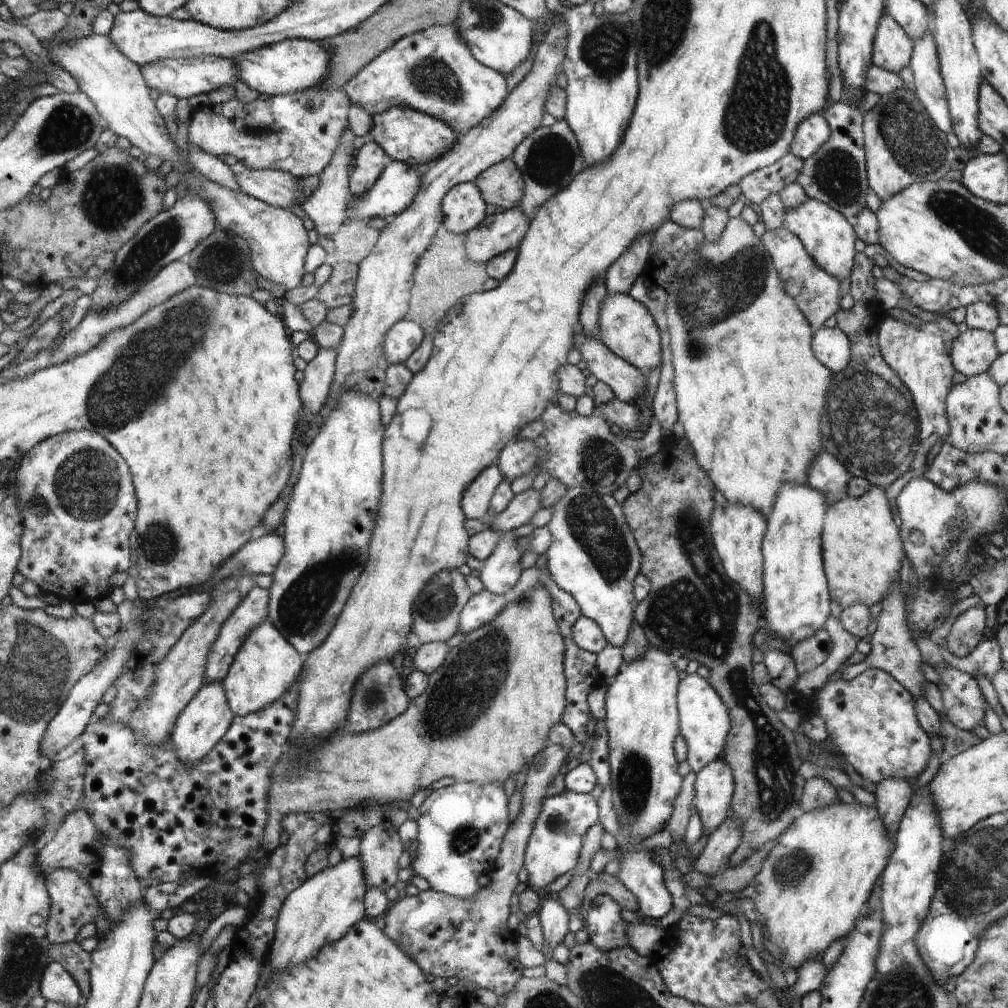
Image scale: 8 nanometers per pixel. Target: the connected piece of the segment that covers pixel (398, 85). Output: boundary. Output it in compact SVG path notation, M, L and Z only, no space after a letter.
M435 25L400 38L391 49L364 66L364 69L342 88L348 94L351 104L359 104L371 116L387 112L396 105L405 105L444 121L448 127L456 130L457 137L486 121L510 97L505 76L483 66L472 54L463 36L460 36L460 30L452 25Z

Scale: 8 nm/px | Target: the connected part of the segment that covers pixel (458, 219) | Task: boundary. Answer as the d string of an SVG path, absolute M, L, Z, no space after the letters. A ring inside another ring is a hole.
M461 183L442 203L442 226L453 234L466 234L484 222L484 199L475 184Z

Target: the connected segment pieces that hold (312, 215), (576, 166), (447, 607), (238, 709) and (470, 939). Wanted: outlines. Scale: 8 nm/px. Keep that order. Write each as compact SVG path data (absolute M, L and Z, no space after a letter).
M348 126L348 129L341 135L330 164L319 175L320 183L318 189L302 204L302 209L304 209L308 218L314 223L315 230L318 231L320 236L332 238L342 227L342 224L350 218L348 206L350 206L352 196L349 190L348 168L352 165L353 161L355 137Z
M564 119L556 121L553 126L537 129L515 150L512 160L519 168L525 184L523 199L518 208L530 220L540 206L552 196L556 197L584 170L576 138Z
M458 569L444 570L436 574L414 602L412 632L420 639L421 644L430 642L446 643L458 632L460 614L469 601L470 590L468 590L466 580L458 572Z
M270 620L257 625L244 640L240 653L235 659L228 677L223 682L232 711L235 715L247 716L259 709L274 704L294 686L308 656L300 655Z
M547 745L540 754L536 754L528 764L528 778L523 787L522 809L518 817L512 822L511 829L508 830L507 837L503 839L503 850L500 852L500 867L492 874L492 880L485 888L470 899L453 898L438 891L426 890L417 896L407 897L402 895L396 904L386 912L386 924L384 931L396 942L400 948L412 960L419 964L419 967L433 974L435 977L456 977L459 980L469 980L474 982L479 988L491 990L500 998L506 997L511 993L520 979L522 966L516 958L516 934L506 926L506 918L510 914L510 900L512 894L518 886L518 872L522 870L522 862L526 862L525 854L531 835L532 826L539 816L543 799L547 796L550 782L559 774L560 768L569 754L568 747L560 745Z

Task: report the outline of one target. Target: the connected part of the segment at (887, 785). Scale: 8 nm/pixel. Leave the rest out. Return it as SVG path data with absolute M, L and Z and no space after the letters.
M889 777L877 785L874 795L877 801L875 808L887 827L889 838L894 842L899 823L911 803L913 788L906 779Z

